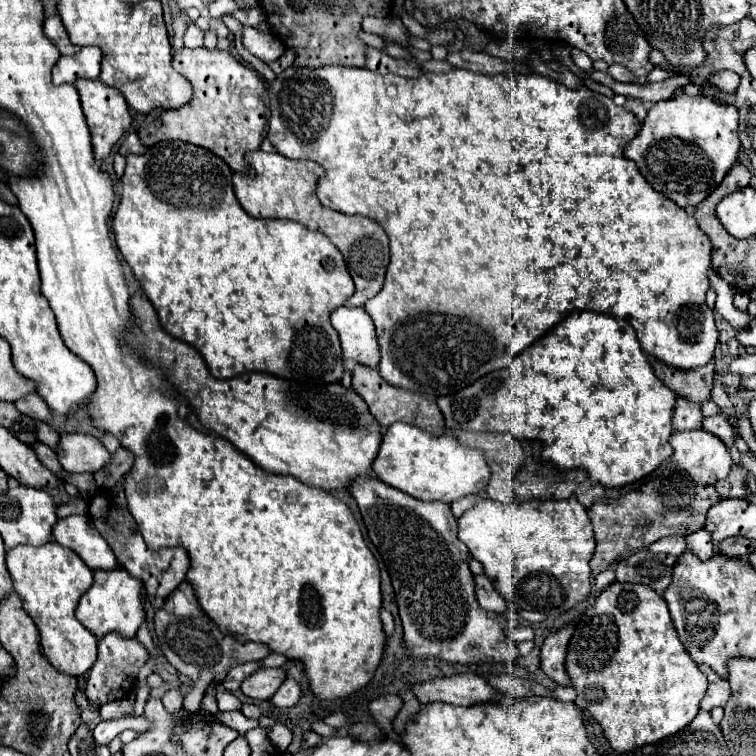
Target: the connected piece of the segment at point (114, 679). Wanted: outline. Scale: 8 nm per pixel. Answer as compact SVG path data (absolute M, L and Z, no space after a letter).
M116 632L106 634L104 638L98 640L98 660L92 666L90 676L88 676L86 698L96 706L102 706L102 704L114 702L114 700L122 700L128 694L130 686L134 688L138 670L146 664L146 660L148 660L148 650L136 638L124 638Z

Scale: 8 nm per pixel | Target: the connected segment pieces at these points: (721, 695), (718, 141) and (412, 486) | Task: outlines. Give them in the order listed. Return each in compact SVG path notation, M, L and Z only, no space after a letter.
M700 666L700 670L708 678L708 690L706 690L706 696L700 702L700 710L710 712L716 706L724 708L726 702L728 702L728 698L730 698L730 684L726 682L726 678L716 676L716 672L712 672L708 666Z
M684 94L654 104L638 136L624 148L624 156L638 166L646 182L680 208L696 206L710 196L736 164L739 152L736 108Z
M394 422L392 426L388 426L380 444L380 452L372 462L372 472L384 484L402 490L418 500L440 500L446 504L468 494L484 492L490 480L490 468L480 450L460 446L452 432L444 436L430 436L428 432L404 422Z

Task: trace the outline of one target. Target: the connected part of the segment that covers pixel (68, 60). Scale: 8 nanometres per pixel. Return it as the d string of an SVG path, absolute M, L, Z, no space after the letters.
M96 46L80 48L76 56L60 56L60 60L52 68L52 82L72 84L78 78L98 78L100 60L102 60L102 52Z

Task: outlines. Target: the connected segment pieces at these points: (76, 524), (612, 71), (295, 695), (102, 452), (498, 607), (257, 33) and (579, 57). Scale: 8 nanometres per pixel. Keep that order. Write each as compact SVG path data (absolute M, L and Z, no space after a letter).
M74 514L58 520L52 528L52 536L60 546L74 550L90 570L112 570L118 566L114 552L92 526L90 516Z
M610 66L610 68L608 68L608 74L610 74L614 80L618 80L618 82L632 82L632 80L634 80L632 72L628 72L626 68L620 68L620 66Z
M286 678L284 684L276 690L276 694L272 696L272 704L278 706L278 708L292 708L296 706L298 698L300 698L300 686L296 684L296 680L292 678Z
M62 434L58 440L58 460L66 472L98 472L110 460L110 452L94 436Z
M484 574L474 576L474 586L476 586L476 600L482 608L486 608L488 612L496 612L496 614L510 610L508 604L504 604L504 598L496 592L492 582Z
M252 26L242 28L242 44L250 54L258 56L266 64L278 60L284 52L284 46L280 44L280 40L276 40L276 36Z
M572 49L571 58L580 70L590 70L590 68L592 68L592 60L590 60L590 56L579 49Z

